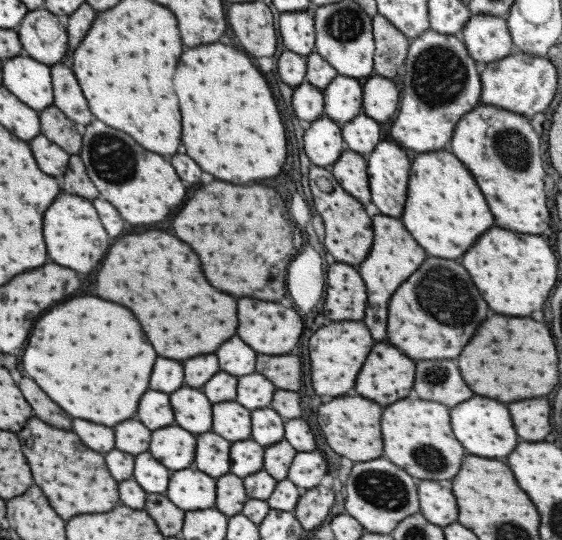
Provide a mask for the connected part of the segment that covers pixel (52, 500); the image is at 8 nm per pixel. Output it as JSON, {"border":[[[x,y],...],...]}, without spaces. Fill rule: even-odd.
{"border":[[[30,418],[18,432],[18,440],[34,484],[42,490],[48,504],[62,520],[76,514],[108,512],[118,502],[116,480],[112,480],[106,472],[102,454],[88,450],[72,432],[56,430],[37,418]]]}

